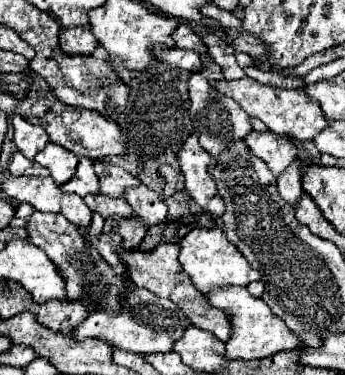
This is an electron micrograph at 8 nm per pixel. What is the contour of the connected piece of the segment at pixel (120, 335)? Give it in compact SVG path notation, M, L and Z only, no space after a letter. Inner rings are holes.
M34 212L28 218L26 224L28 240L36 246L42 246L50 260L62 270L62 276L66 278L66 286L70 290L70 298L74 300L102 300L106 306L106 312L94 312L78 330L74 330L72 338L84 340L84 338L100 338L108 340L120 350L136 352L136 354L158 354L158 352L172 352L176 340L184 334L184 330L190 326L190 320L178 310L178 306L170 300L156 296L156 310L150 310L150 292L144 288L132 288L126 290L120 270L116 278L116 270L106 264L106 260L98 254L96 248L86 248L86 240L78 232L74 224L70 224L62 214L44 214Z

